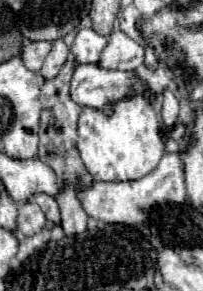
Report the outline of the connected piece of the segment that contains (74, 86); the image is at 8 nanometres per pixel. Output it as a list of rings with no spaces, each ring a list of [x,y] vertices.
[[[79,64],[71,80],[71,98],[89,108],[113,114],[113,106],[137,84],[137,72],[105,70],[99,64]]]

